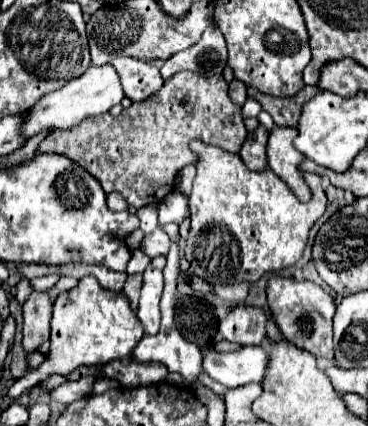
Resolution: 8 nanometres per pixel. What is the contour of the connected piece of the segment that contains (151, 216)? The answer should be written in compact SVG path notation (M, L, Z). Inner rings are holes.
M150 204L138 209L138 219L140 219L140 229L144 233L152 233L158 227L158 205Z

